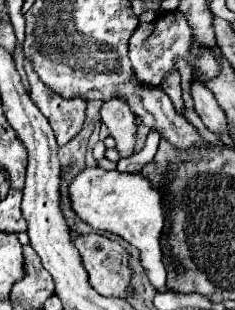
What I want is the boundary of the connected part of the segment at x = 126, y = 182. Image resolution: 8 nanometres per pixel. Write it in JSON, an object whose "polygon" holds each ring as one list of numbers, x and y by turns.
{"polygon":[[100,166,82,170,70,184,70,200,76,214,96,230,118,234,140,250,142,266,146,268,150,282,160,288,166,286,167,273,162,264,160,234,164,228,162,192,140,172,104,170]]}

